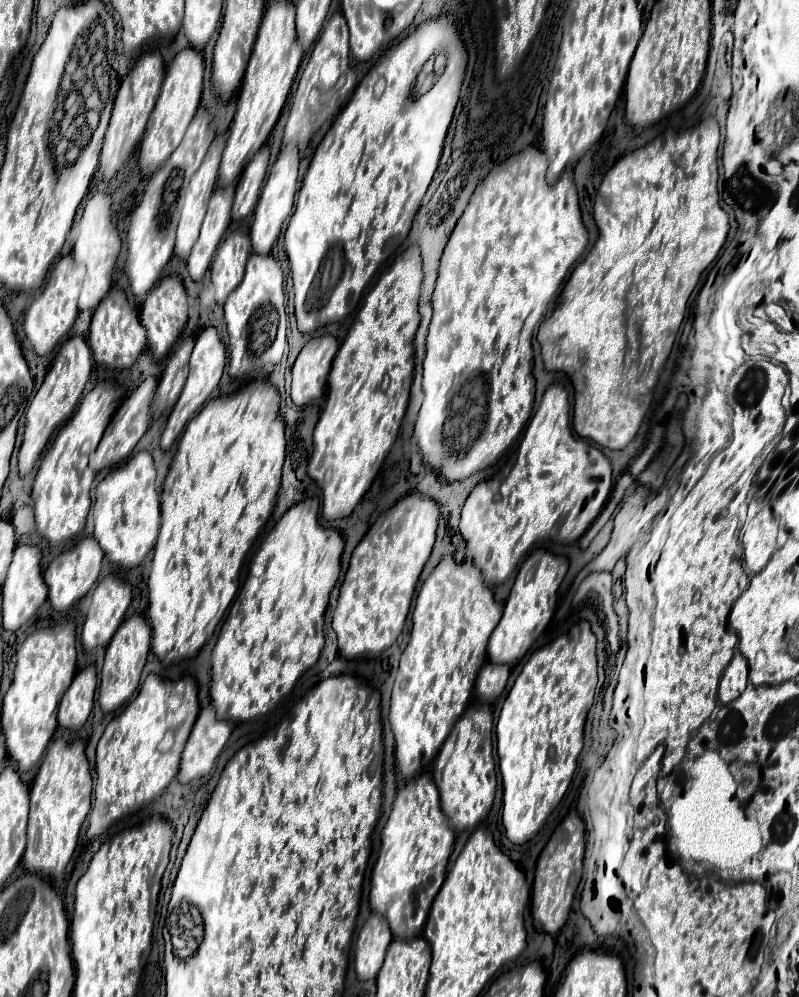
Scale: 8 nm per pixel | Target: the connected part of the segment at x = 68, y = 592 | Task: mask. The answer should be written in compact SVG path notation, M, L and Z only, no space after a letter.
M85 537L81 539L73 549L63 551L61 555L57 555L51 565L47 567L47 571L43 573L43 579L49 587L49 603L55 611L65 611L69 609L73 603L77 603L81 597L87 595L87 591L95 585L99 571L101 571L101 561L103 561L103 551L99 547L99 543L93 537Z

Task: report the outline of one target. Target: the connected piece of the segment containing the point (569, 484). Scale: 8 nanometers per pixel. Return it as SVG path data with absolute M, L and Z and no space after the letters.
M555 383L551 385L543 401L533 415L533 419L527 425L527 431L523 435L516 457L509 462L502 471L491 481L479 483L471 495L467 497L463 511L461 511L461 535L467 543L465 555L479 567L483 573L485 583L499 585L503 583L525 559L525 555L534 544L543 539L556 525L561 529L561 541L567 545L575 543L587 527L593 523L593 519L601 513L603 505L607 503L611 489L613 489L613 477L611 477L611 463L595 446L584 441L579 441L569 423L569 395L567 391Z

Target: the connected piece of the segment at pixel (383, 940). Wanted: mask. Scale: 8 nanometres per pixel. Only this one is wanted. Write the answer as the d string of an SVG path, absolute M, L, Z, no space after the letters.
M373 913L357 937L355 973L359 981L371 981L377 977L391 939L393 935L387 921Z

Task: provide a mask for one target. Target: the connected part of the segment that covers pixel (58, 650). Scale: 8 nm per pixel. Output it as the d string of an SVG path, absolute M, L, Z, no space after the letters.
M65 623L31 633L17 649L15 677L3 699L1 725L9 757L17 761L19 771L29 771L37 765L57 729L57 705L77 671L75 643L75 625Z

